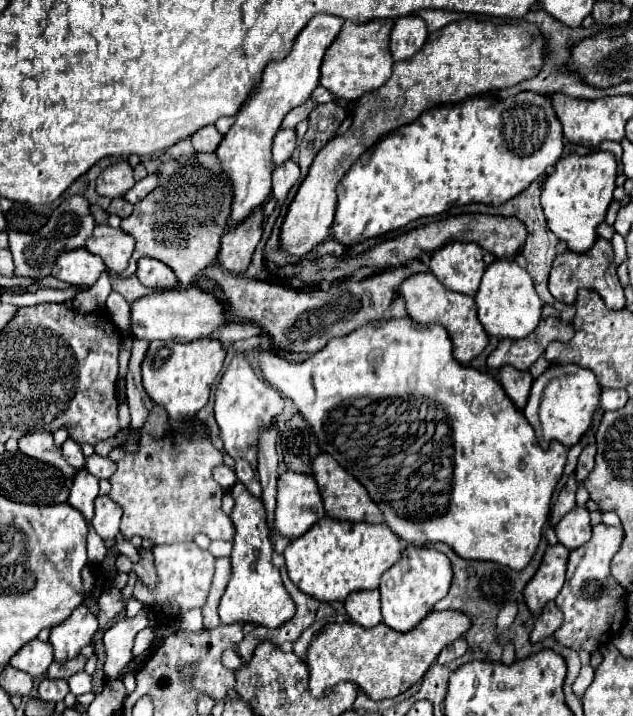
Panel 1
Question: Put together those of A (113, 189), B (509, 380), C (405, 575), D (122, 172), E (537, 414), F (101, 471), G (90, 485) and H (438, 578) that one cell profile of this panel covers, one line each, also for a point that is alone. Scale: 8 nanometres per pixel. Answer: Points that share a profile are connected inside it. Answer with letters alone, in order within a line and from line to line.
A D
B
C H
E
F
G

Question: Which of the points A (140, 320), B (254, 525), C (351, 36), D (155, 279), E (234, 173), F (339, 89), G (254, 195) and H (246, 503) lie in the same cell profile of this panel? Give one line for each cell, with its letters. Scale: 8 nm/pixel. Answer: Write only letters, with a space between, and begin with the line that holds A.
A
B H
C F
D
E G

